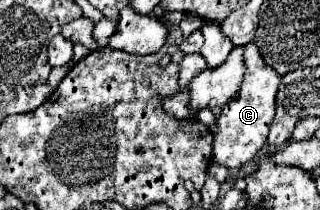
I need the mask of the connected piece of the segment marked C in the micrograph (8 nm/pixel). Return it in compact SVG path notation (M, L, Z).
M253 43L245 45L243 57L245 75L241 81L241 89L237 97L223 107L213 129L213 161L227 169L245 167L263 147L267 147L267 133L275 115L275 95L281 81L281 77L271 67L265 65L263 57L259 55Z

